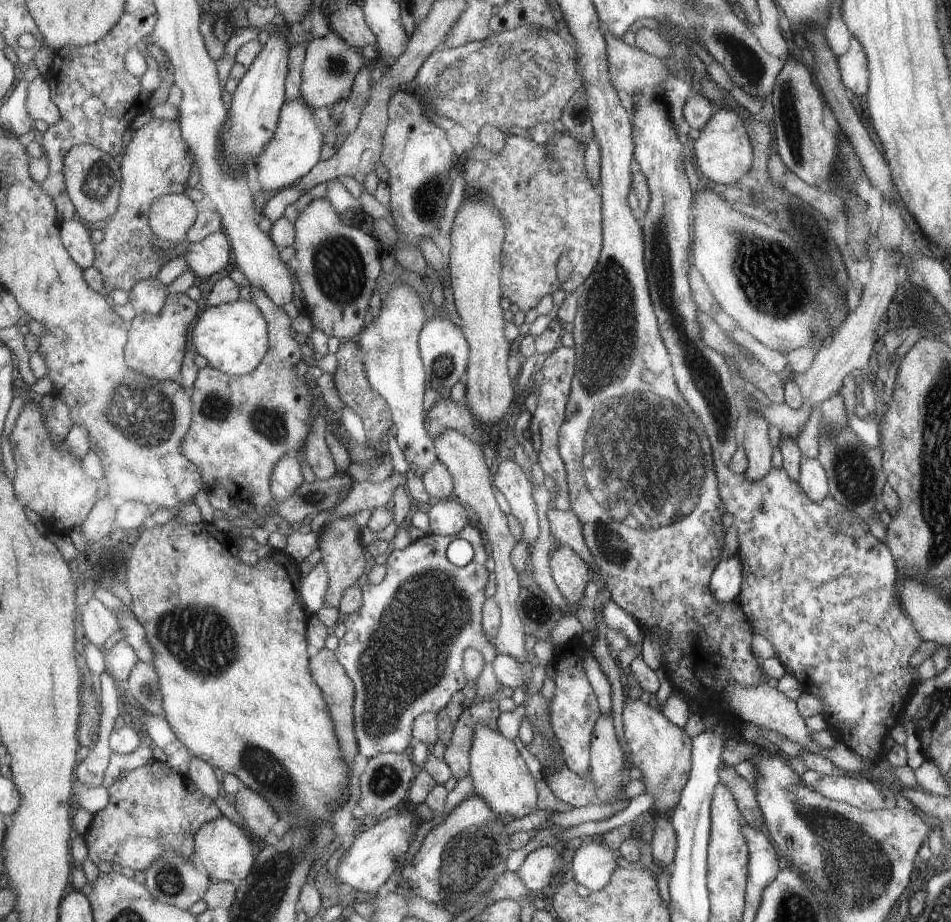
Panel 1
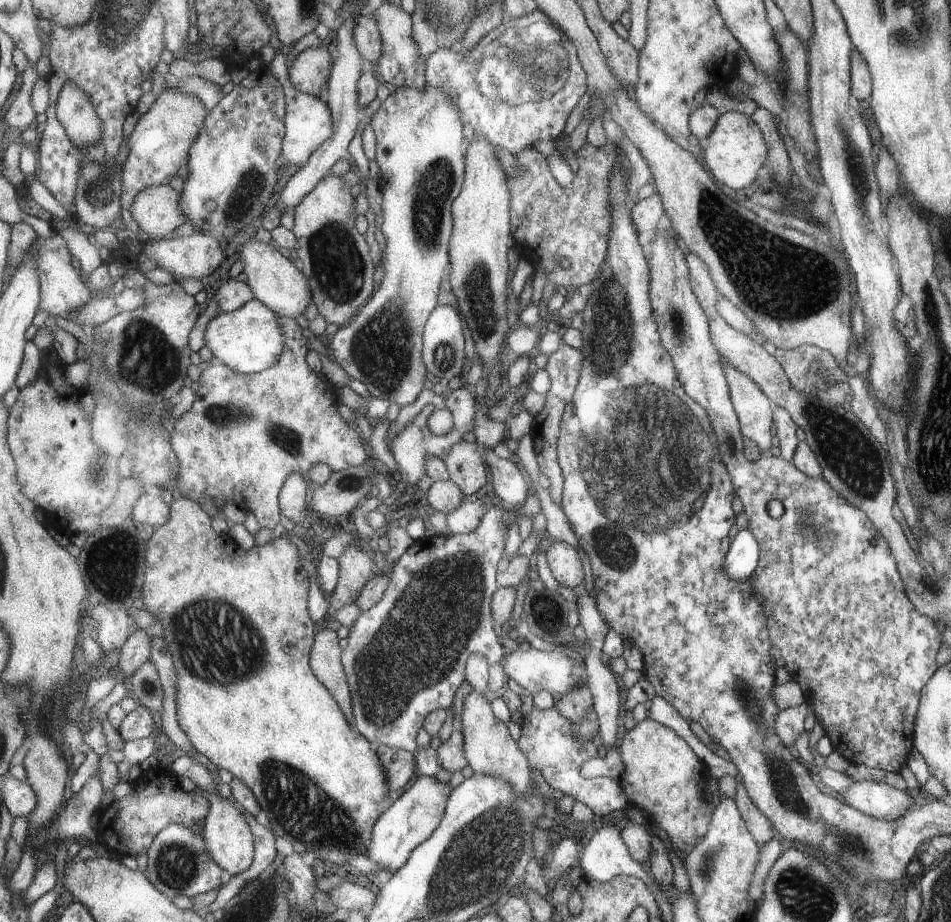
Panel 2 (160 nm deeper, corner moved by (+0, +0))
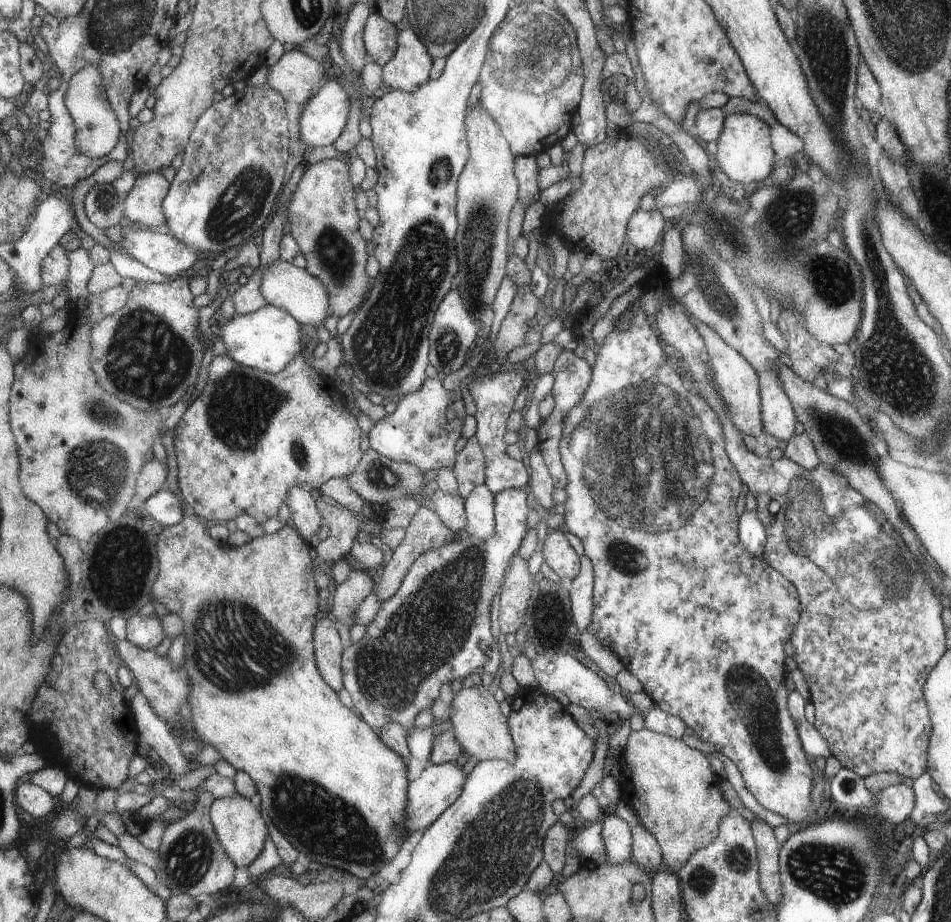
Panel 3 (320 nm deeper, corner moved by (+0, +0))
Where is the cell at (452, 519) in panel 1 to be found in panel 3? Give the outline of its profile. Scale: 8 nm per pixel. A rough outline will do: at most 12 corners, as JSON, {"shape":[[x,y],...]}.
{"shape":[[476,486],[464,498],[463,535],[494,533],[494,494]]}

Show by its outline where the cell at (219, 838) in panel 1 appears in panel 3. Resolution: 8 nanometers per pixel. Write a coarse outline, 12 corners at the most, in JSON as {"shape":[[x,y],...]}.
{"shape":[[239,793],[210,815],[227,854],[248,867],[261,856],[268,820]]}

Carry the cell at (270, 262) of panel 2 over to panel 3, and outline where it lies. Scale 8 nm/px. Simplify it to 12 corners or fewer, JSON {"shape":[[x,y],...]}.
{"shape":[[291,261],[261,264],[268,304],[323,326],[328,286]]}

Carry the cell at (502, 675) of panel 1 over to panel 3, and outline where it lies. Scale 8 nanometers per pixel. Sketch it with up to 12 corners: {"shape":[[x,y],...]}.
{"shape":[[537,655],[534,678],[546,693],[598,716],[630,717],[634,707],[601,673],[569,655]]}

